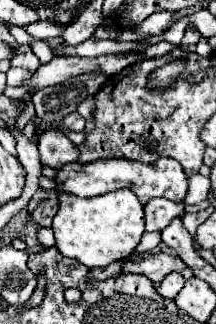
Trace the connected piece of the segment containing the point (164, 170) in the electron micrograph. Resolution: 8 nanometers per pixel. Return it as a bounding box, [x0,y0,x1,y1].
[56,157,188,205]

